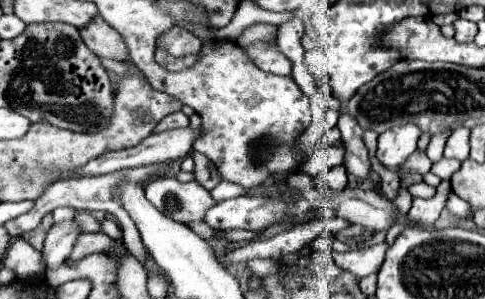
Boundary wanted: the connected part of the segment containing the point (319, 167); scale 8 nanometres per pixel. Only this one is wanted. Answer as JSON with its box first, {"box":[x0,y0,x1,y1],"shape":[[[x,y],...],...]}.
{"box":[297,148,345,176],"shape":[[[317,148],[315,154],[297,168],[297,172],[303,172],[307,176],[317,176],[337,164],[343,164],[343,156],[345,148]]]}

